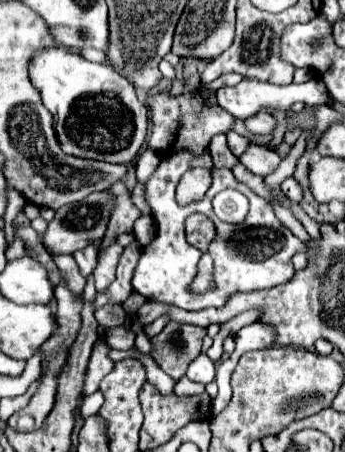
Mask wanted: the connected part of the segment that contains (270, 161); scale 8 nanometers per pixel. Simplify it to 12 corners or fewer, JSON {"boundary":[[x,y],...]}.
{"boundary":[[258,143],[240,157],[248,171],[266,177],[280,165],[280,155]]}

